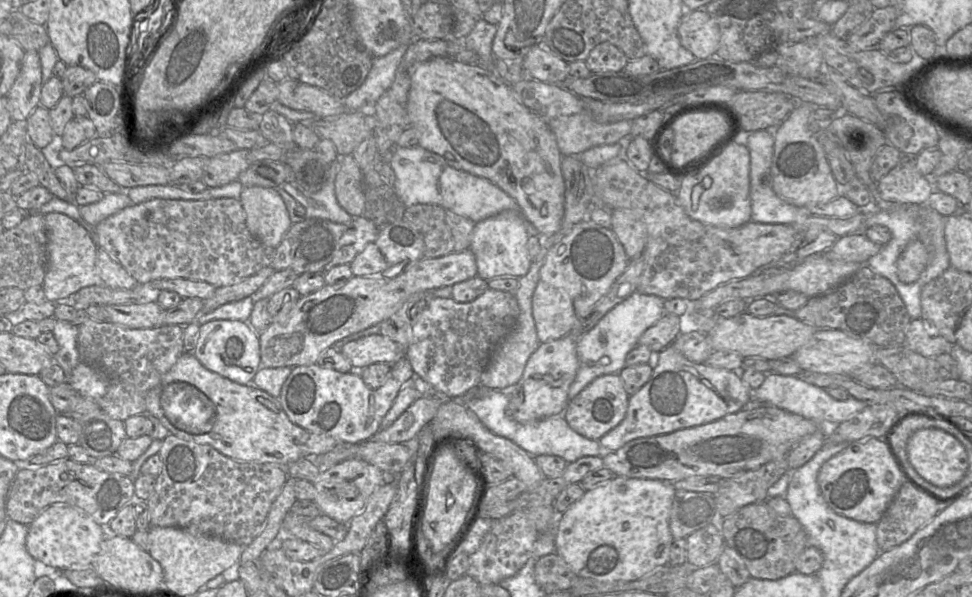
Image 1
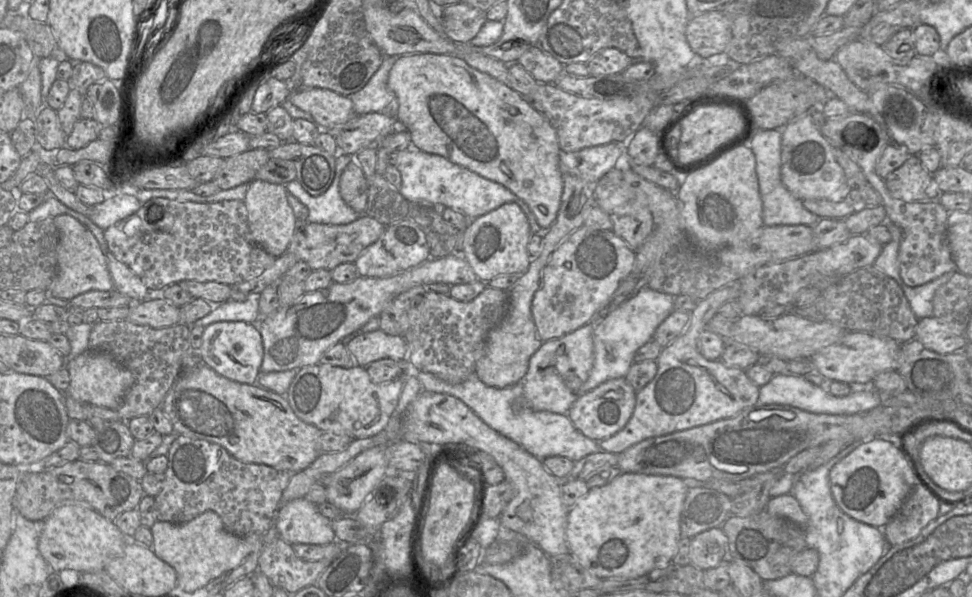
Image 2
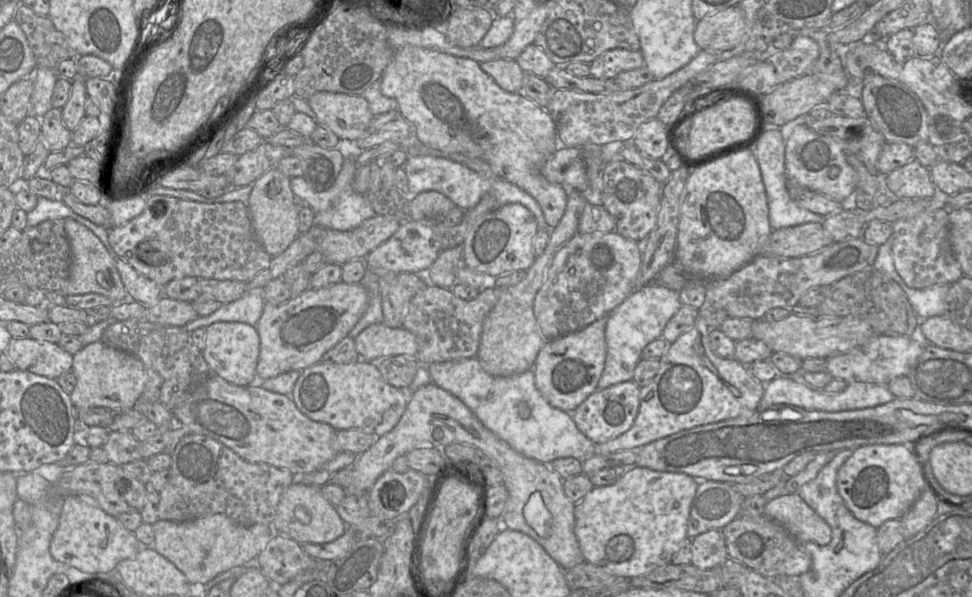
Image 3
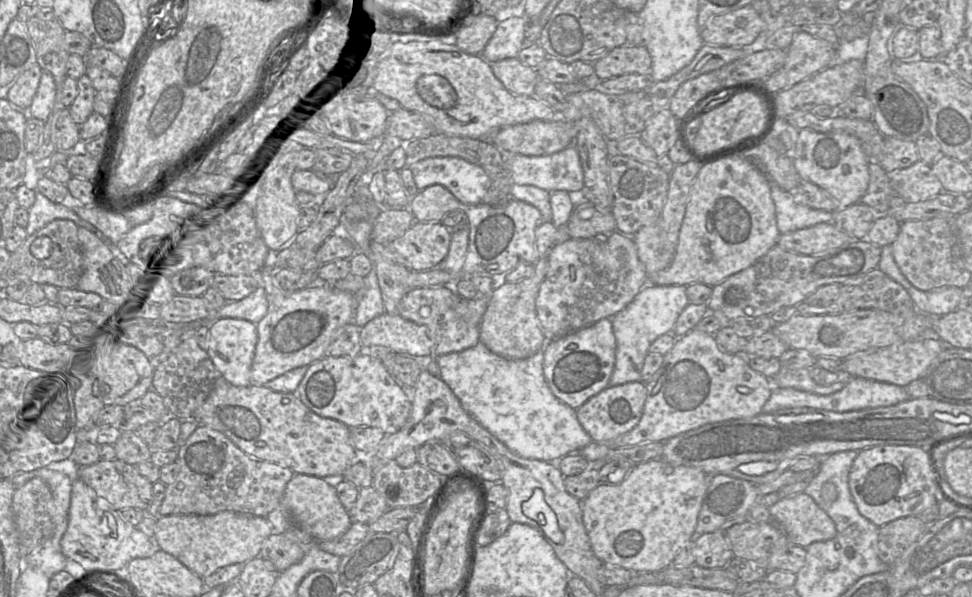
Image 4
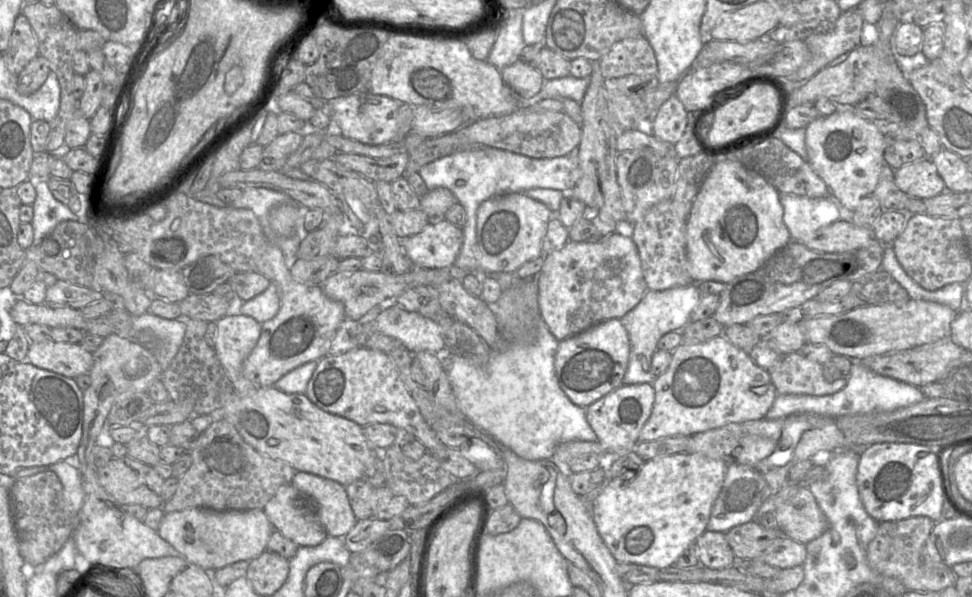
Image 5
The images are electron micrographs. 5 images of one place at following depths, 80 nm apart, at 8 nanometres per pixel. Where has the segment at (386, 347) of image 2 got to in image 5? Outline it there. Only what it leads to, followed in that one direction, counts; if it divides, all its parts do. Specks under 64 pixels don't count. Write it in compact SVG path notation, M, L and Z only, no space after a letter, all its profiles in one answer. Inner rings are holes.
M398 304L383 310L376 318L376 326L381 333L402 342L412 353L437 353L444 348L438 323Z

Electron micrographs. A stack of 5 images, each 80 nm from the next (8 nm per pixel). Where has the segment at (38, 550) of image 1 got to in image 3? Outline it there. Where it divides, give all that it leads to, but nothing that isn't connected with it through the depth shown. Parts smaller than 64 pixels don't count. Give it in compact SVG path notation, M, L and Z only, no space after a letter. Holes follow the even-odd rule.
M68 496L64 500L62 512L59 519L58 528L55 531L51 543L50 543L50 553L52 557L61 563L67 564L69 566L75 567L82 572L85 573L106 573L110 571L114 571L117 564L121 562L122 560L134 557L141 548L148 548L153 546L142 546L141 543L137 540L134 533L124 528L121 523L118 521L117 517L111 516L108 513L106 513L104 510L102 510L92 498L88 496Z

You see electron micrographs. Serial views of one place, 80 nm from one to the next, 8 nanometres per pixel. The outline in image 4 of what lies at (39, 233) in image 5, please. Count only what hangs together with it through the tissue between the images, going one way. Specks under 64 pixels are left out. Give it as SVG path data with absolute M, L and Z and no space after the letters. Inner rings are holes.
M35 189L35 202L29 208L29 220L26 226L27 235L34 234L48 223L56 219L69 219L78 227L84 227L94 233L110 249L113 255L125 267L130 261L123 255L117 245L89 222L81 219L74 211L61 203L54 203Z

